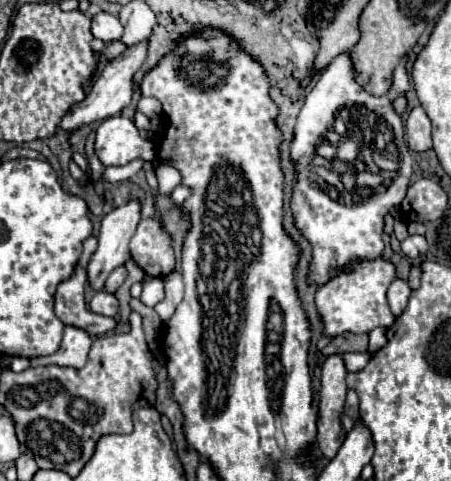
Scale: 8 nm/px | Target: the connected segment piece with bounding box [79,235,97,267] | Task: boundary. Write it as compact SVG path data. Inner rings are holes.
M91 235L89 239L85 239L85 243L83 243L83 253L81 253L81 259L79 259L79 263L83 265L83 267L87 267L87 263L89 263L89 257L91 257L91 253L95 251L95 247L97 247L97 239Z

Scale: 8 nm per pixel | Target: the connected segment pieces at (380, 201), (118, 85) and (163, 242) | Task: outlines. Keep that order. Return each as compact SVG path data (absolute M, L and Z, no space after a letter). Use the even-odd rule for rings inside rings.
M339 53L323 69L317 85L307 95L305 105L297 117L295 139L291 143L291 159L297 169L297 183L293 187L291 211L295 215L297 227L305 233L305 237L313 245L311 281L315 285L329 281L337 273L337 269L349 265L351 259L355 257L375 259L383 251L383 239L381 239L383 217L391 211L391 207L403 201L413 173L411 169L413 159L409 155L409 147L403 141L401 115L393 107L393 101L409 89L406 63L407 57L404 56L393 72L393 85L387 95L371 97L355 81L357 71L353 67L351 55ZM351 137L359 137L361 145L371 151L371 159L377 165L375 169L381 175L381 183L377 185L365 183L369 191L361 191L361 193L353 193L347 189L339 191L337 187L329 187L329 183L323 179L323 169L331 169L331 163L319 157L317 153L319 147L323 143L337 147L339 141L343 143Z
M147 41L145 43L141 43L141 45L137 45L137 47L127 47L125 49L125 53L121 53L117 59L113 59L113 61L109 61L109 65L103 69L103 73L99 75L99 79L93 83L93 87L91 87L91 93L83 99L83 101L79 101L79 103L75 103L71 109L69 109L69 113L61 119L61 129L65 131L65 133L75 133L75 131L79 131L83 125L91 125L91 123L95 123L95 121L103 121L103 119L107 119L107 117L113 117L113 115L117 115L117 113L121 113L121 109L123 107L127 107L129 105L129 101L131 101L131 89L133 89L133 75L135 75L135 71L143 65L143 61L145 61L145 49L147 49Z
M143 219L131 239L133 261L153 277L163 277L175 267L175 253L169 235L155 219Z

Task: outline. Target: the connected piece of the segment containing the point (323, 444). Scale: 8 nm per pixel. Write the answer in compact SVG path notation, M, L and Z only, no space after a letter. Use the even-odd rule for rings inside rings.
M329 355L321 371L321 393L319 393L319 449L327 459L333 459L343 443L341 413L345 407L345 385L347 367L341 355Z

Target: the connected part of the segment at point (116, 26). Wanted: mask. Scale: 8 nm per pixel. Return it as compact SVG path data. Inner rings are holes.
M99 11L93 19L91 19L91 33L93 37L105 41L105 43L111 43L111 41L117 41L121 39L123 35L123 25L119 21L119 17L111 15L111 13L105 13L105 11Z

